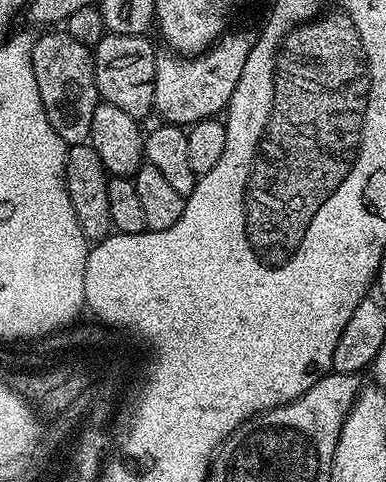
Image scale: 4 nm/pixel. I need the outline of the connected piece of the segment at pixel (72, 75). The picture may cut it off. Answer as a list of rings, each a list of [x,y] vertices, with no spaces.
[[[48,30],[45,36],[37,39],[32,51],[32,65],[34,78],[38,78],[38,94],[42,94],[42,106],[46,110],[46,118],[50,118],[50,126],[54,126],[56,133],[64,139],[64,143],[71,146],[85,143],[90,137],[90,122],[94,118],[94,110],[98,103],[96,90],[96,66],[94,52],[91,47],[78,42],[64,30]]]

